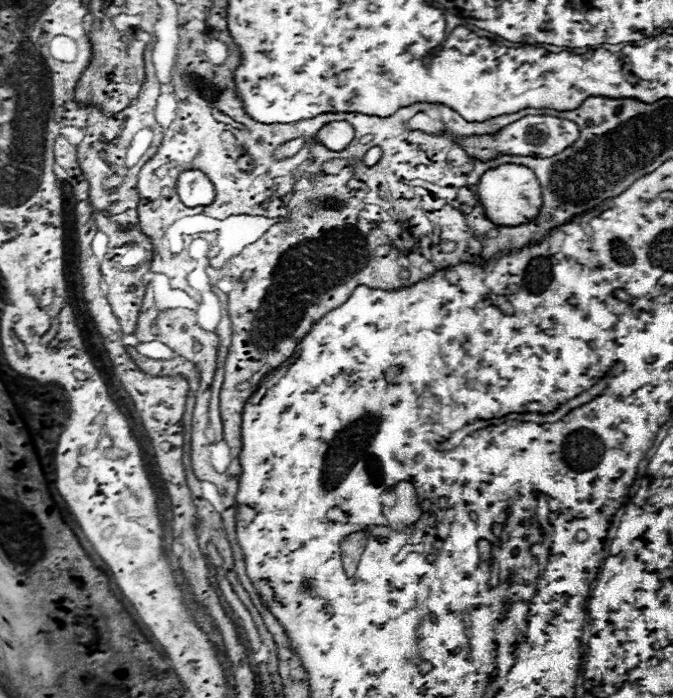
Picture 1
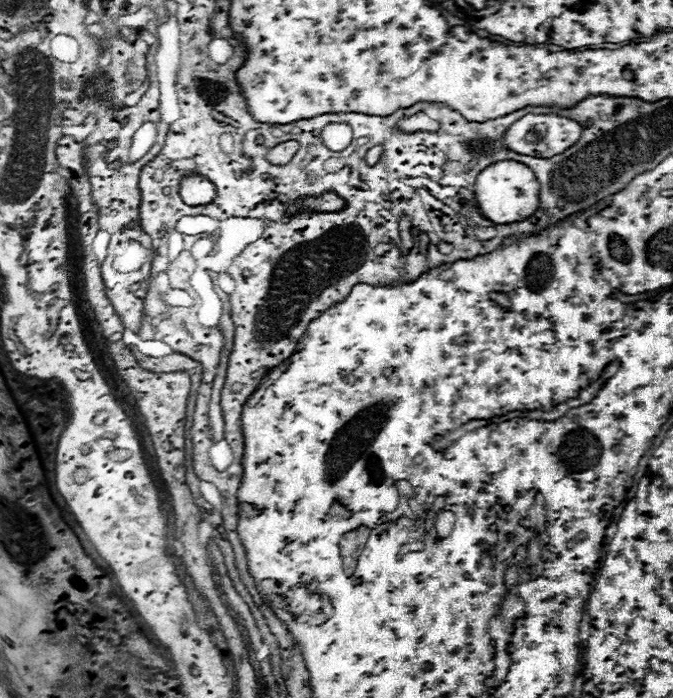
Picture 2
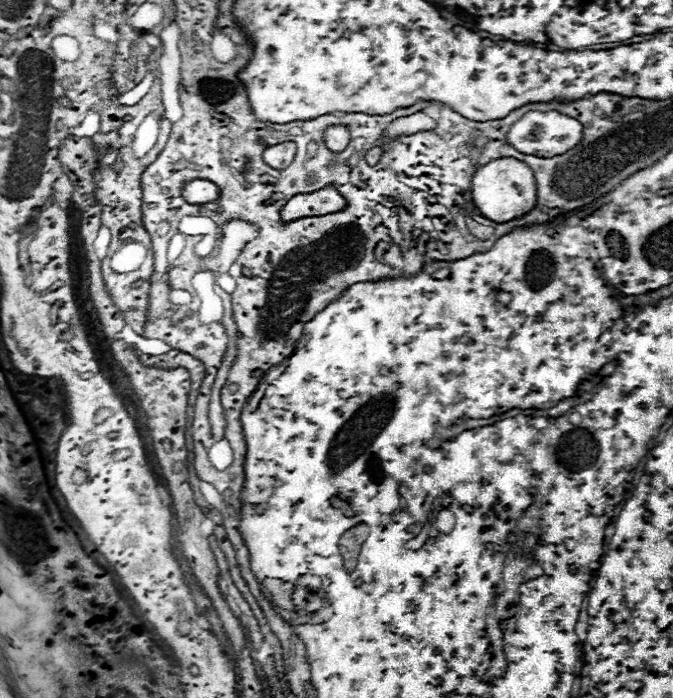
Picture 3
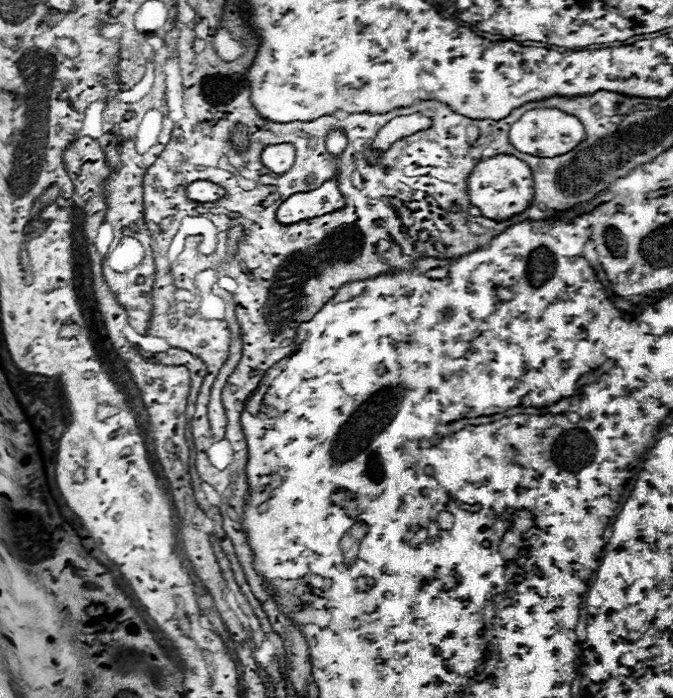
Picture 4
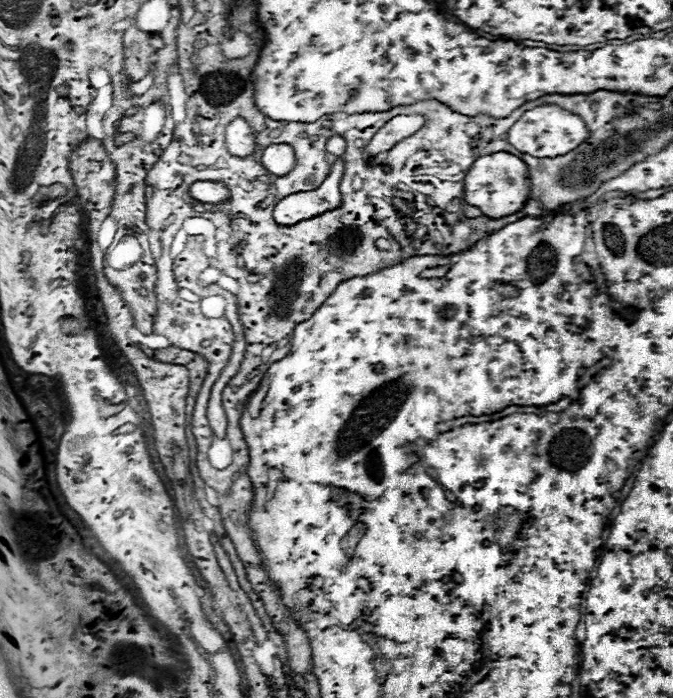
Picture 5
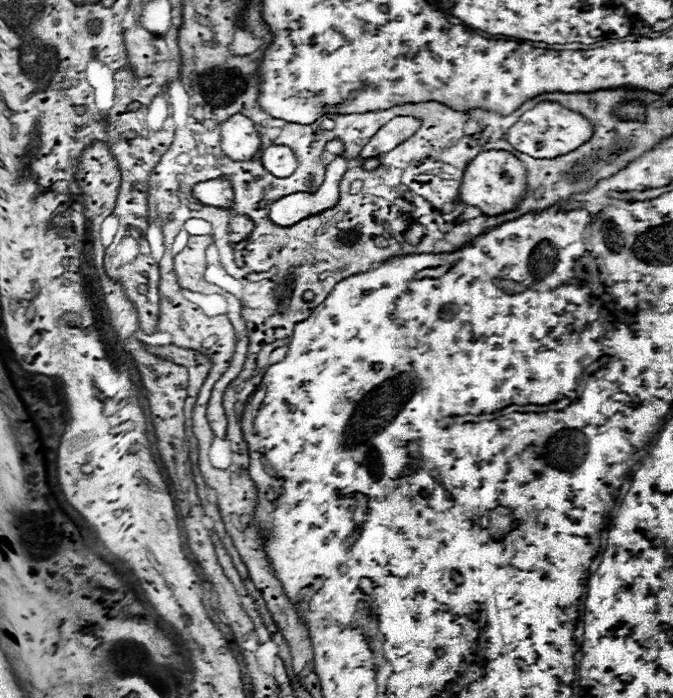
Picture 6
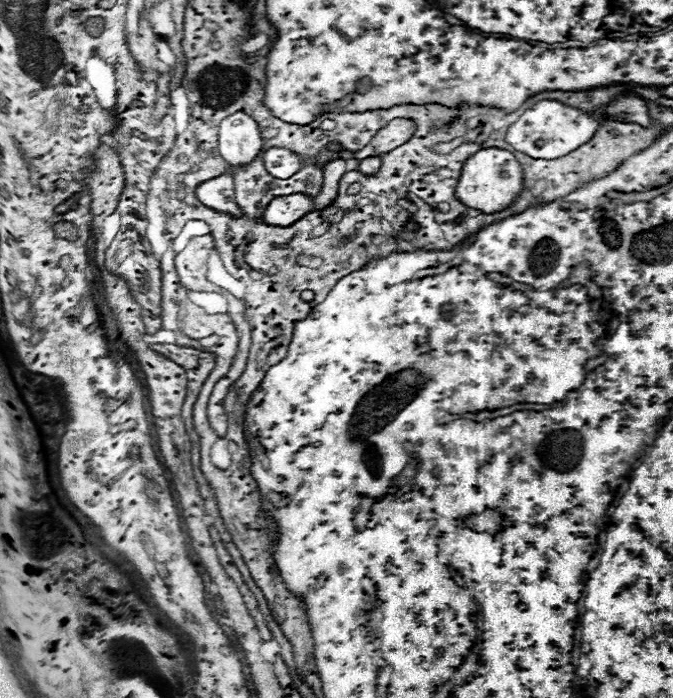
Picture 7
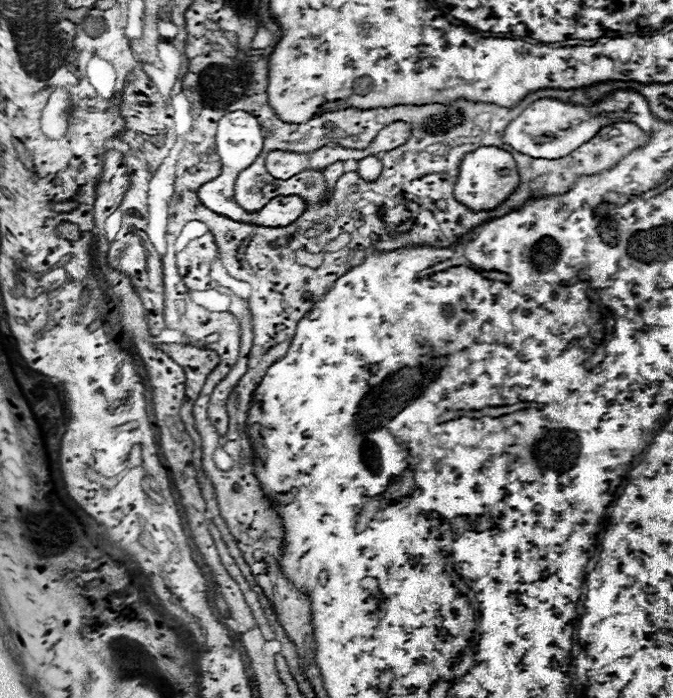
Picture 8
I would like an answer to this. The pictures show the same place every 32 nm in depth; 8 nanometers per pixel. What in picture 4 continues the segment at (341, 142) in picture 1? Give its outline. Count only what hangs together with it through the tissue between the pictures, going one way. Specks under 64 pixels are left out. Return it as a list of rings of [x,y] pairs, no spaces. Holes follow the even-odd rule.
[[[332,130],[332,132],[328,134],[328,152],[330,152],[330,154],[334,154],[334,156],[340,156],[340,154],[344,152],[346,144],[348,144],[348,140],[346,140],[344,132]]]

